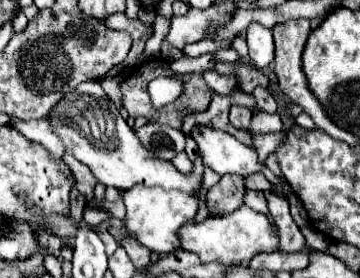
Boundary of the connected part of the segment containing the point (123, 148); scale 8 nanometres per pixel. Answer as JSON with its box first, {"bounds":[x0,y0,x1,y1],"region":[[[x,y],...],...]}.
{"bounds":[49,82,203,192],"region":[[[83,82],[77,86],[71,96],[65,96],[49,118],[55,132],[61,136],[65,148],[75,152],[75,158],[89,166],[93,176],[117,190],[129,190],[135,184],[141,186],[161,186],[163,190],[183,190],[183,192],[199,192],[203,178],[203,164],[195,160],[193,170],[183,174],[171,162],[155,158],[135,136],[135,132],[127,126],[117,106],[103,92],[99,82]]]}

